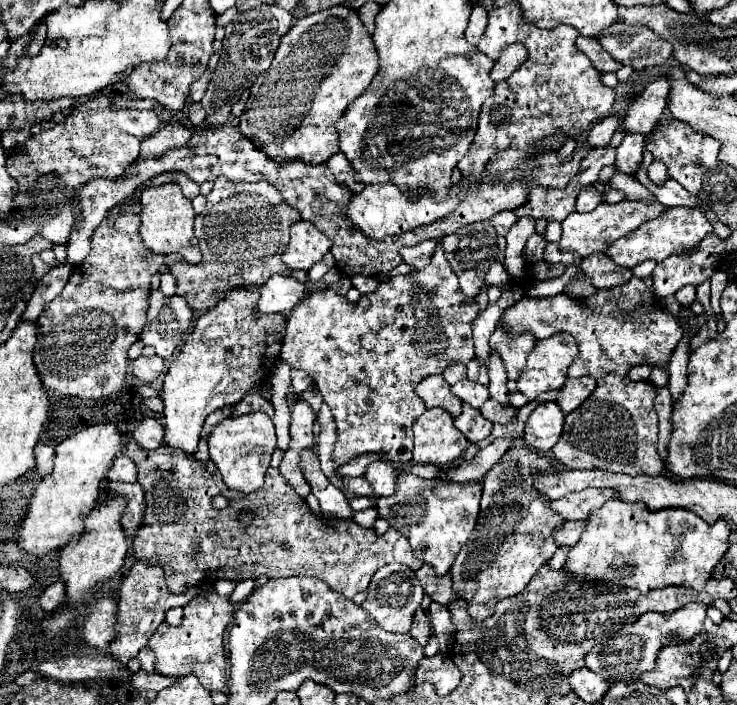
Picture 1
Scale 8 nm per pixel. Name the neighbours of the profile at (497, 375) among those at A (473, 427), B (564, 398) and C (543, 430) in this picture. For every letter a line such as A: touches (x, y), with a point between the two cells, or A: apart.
A: apart
B: apart
C: apart

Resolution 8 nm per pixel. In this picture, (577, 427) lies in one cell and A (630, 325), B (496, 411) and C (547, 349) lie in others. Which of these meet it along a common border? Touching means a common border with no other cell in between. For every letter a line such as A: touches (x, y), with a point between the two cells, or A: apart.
A: touches (614, 373)
B: apart
C: apart

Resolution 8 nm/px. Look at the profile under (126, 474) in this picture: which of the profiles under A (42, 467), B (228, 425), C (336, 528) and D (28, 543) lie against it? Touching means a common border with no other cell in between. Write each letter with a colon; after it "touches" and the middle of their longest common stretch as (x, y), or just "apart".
A: apart
B: apart
C: touches (127, 455)
D: touches (111, 465)

